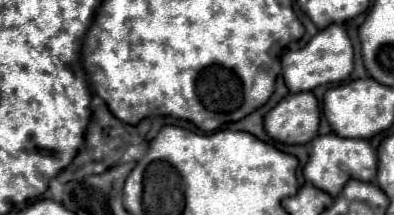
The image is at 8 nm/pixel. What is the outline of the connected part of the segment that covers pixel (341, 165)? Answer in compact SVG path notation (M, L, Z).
M326 134L316 136L310 142L310 160L304 166L302 174L306 182L314 184L316 188L322 188L324 192L330 192L330 196L338 196L350 178L360 182L372 182L376 178L376 166L378 158L368 140L352 140L352 138L340 138L336 134Z

